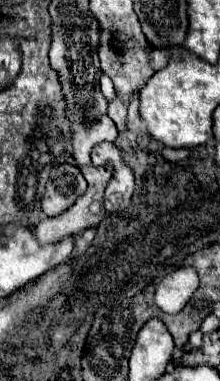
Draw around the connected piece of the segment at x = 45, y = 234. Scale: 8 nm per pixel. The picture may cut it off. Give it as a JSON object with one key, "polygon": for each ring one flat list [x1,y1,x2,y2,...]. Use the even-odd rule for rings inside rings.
{"polygon":[[79,166,85,180,87,180,87,192,77,198,77,202,65,210,65,214,57,214,57,218,45,218,41,220,37,230,37,240,41,244,53,244,61,240,63,236,77,236,85,228,95,228,107,214,103,208,103,190,107,182,113,176,113,166]]}

